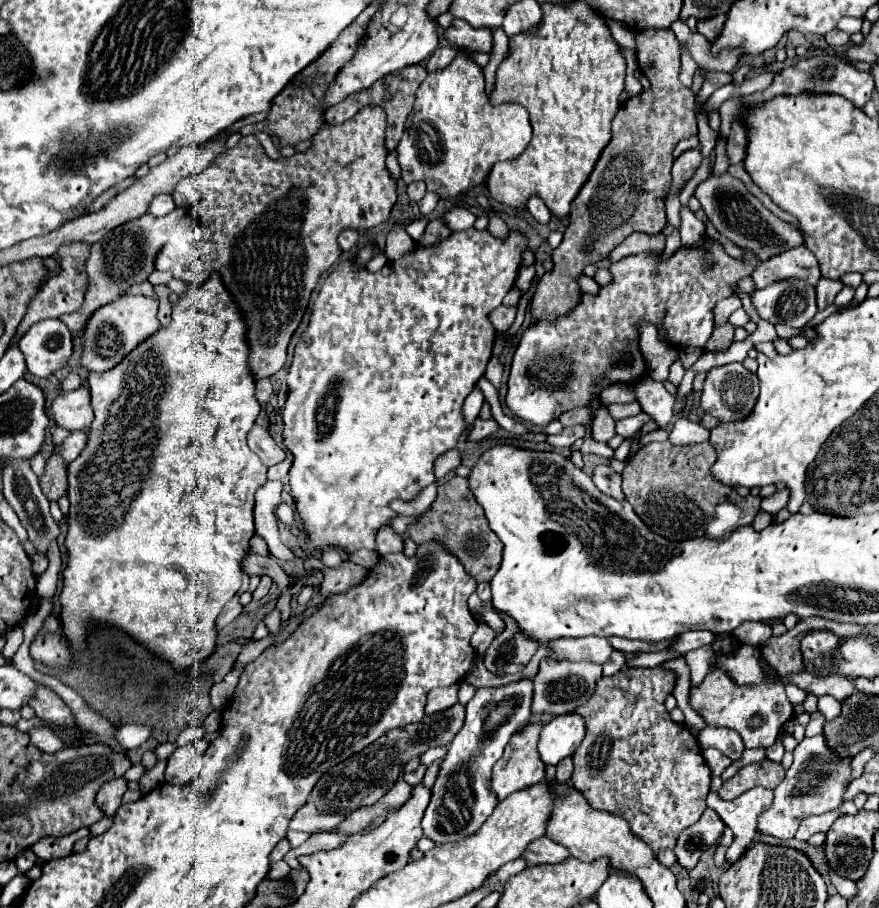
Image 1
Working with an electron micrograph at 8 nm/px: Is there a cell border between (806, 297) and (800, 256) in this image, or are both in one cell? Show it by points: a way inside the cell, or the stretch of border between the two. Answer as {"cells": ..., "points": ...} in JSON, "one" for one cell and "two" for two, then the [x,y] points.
{"cells":"two","points":[[756,289],[766,288],[767,285],[775,284],[779,281],[789,279],[796,279],[800,282],[808,283],[811,287],[815,287]]}

